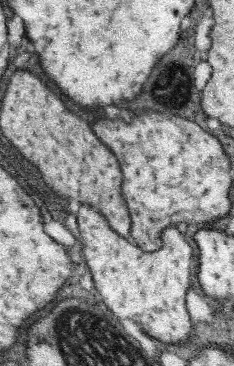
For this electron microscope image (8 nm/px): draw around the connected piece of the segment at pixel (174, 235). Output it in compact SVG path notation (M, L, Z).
M82 205L78 211L77 224L80 237L84 241L82 248L88 269L91 272L94 288L101 295L102 303L116 315L132 319L144 333L156 337L164 343L186 343L190 338L195 324L189 316L185 297L190 287L190 263L192 263L192 247L176 231L174 227L165 229L162 233L162 247L158 251L142 251L138 246L132 246L126 238L114 233L106 219L98 215L98 211Z

